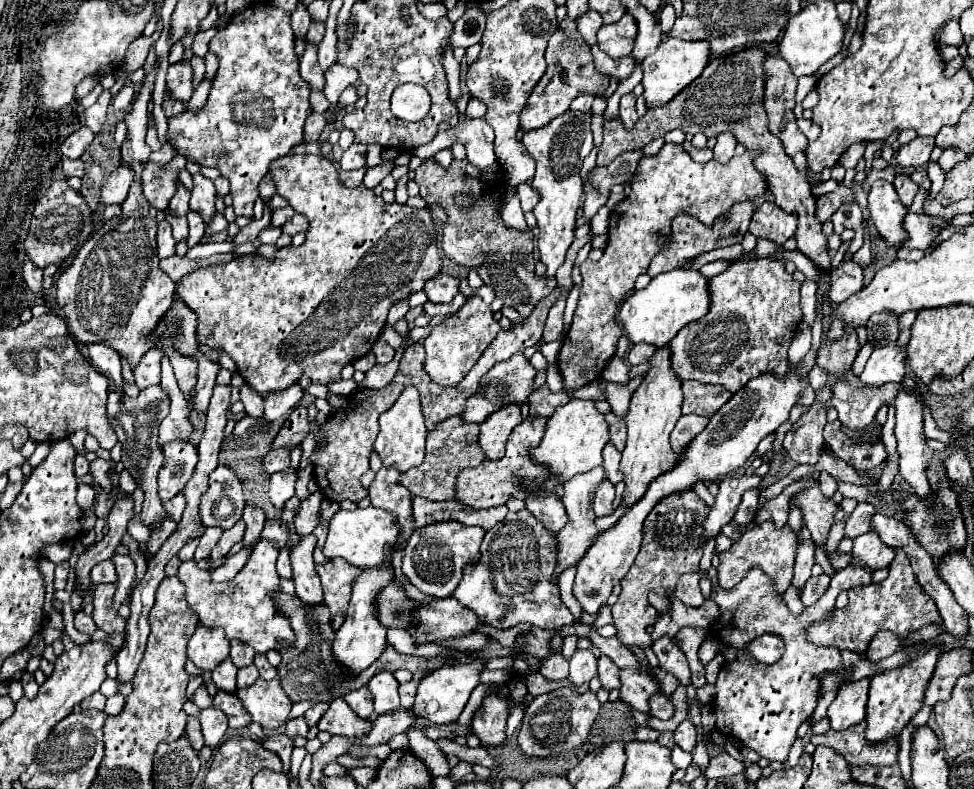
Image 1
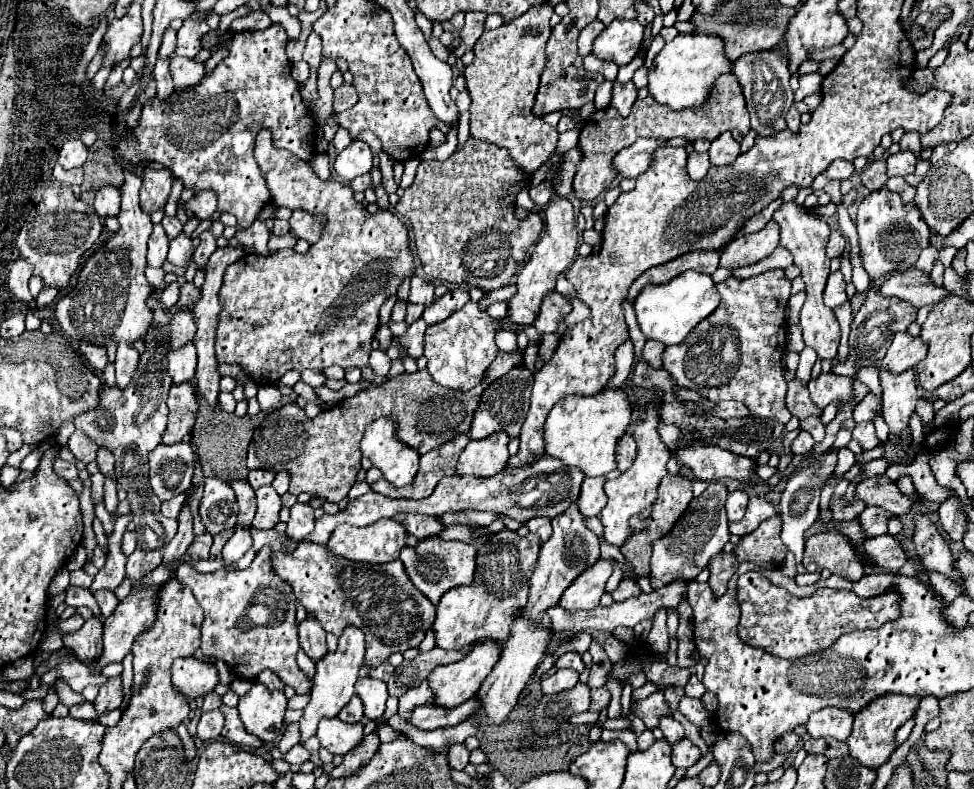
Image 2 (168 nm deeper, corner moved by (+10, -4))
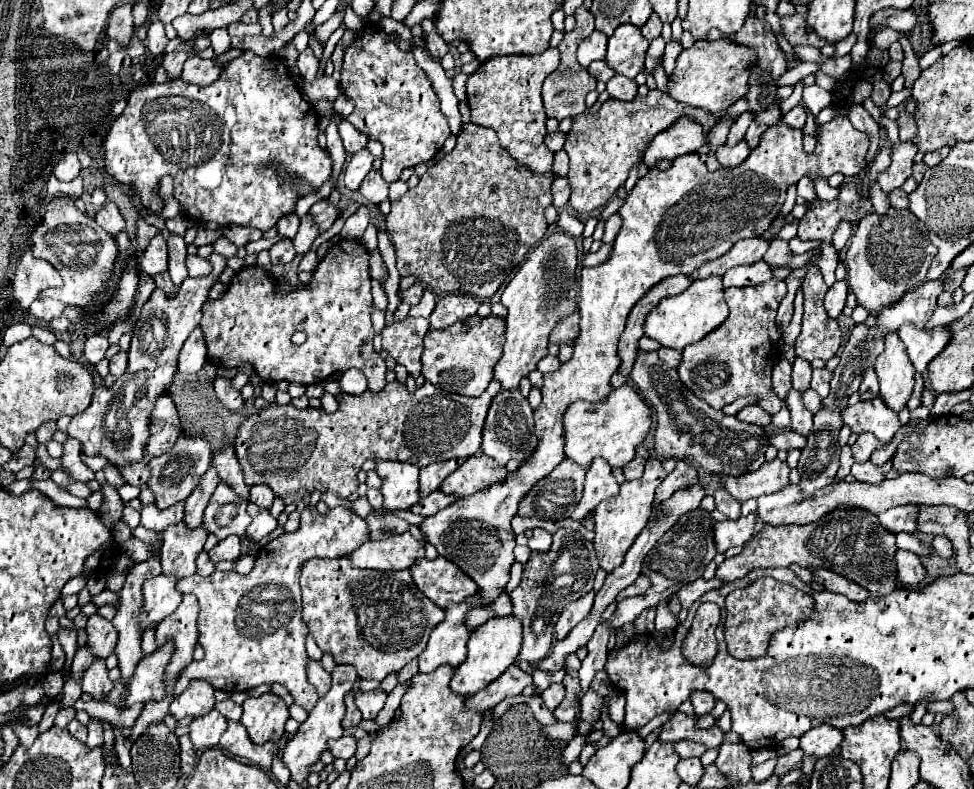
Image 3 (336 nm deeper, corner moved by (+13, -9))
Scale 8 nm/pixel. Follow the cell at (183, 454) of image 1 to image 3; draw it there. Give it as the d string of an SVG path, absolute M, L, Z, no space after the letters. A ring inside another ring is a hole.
M181 435L177 443L171 447L171 451L163 453L161 457L151 459L149 463L151 479L147 481L147 487L153 489L155 493L155 505L159 509L165 509L173 503L185 501L191 495L191 491L197 487L197 481L205 473L207 467L211 467L211 445L207 443L207 439Z

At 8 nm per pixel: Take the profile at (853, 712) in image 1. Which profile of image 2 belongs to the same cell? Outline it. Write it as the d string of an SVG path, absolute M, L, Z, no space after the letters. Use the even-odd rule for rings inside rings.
M826 706L810 716L806 728L812 738L830 736L836 740L846 740L852 732L852 722L854 722L854 714L850 710Z

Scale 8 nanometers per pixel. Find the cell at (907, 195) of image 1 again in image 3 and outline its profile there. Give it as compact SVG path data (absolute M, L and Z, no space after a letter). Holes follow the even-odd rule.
M903 189L891 191L889 199L891 199L891 207L895 207L895 209L907 209L909 207L909 199L907 199L907 193Z

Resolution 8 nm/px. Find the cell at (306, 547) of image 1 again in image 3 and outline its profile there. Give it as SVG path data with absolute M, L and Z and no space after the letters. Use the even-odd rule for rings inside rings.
M309 661L307 675L309 675L309 683L317 689L317 695L325 695L325 691L329 691L329 687L331 687L331 675L323 671L321 663Z

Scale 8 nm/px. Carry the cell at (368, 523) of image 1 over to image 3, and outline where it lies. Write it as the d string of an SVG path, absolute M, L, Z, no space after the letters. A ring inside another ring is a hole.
M409 531L383 541L367 541L351 553L353 567L377 571L409 569L417 559L425 557L425 543L417 541Z

